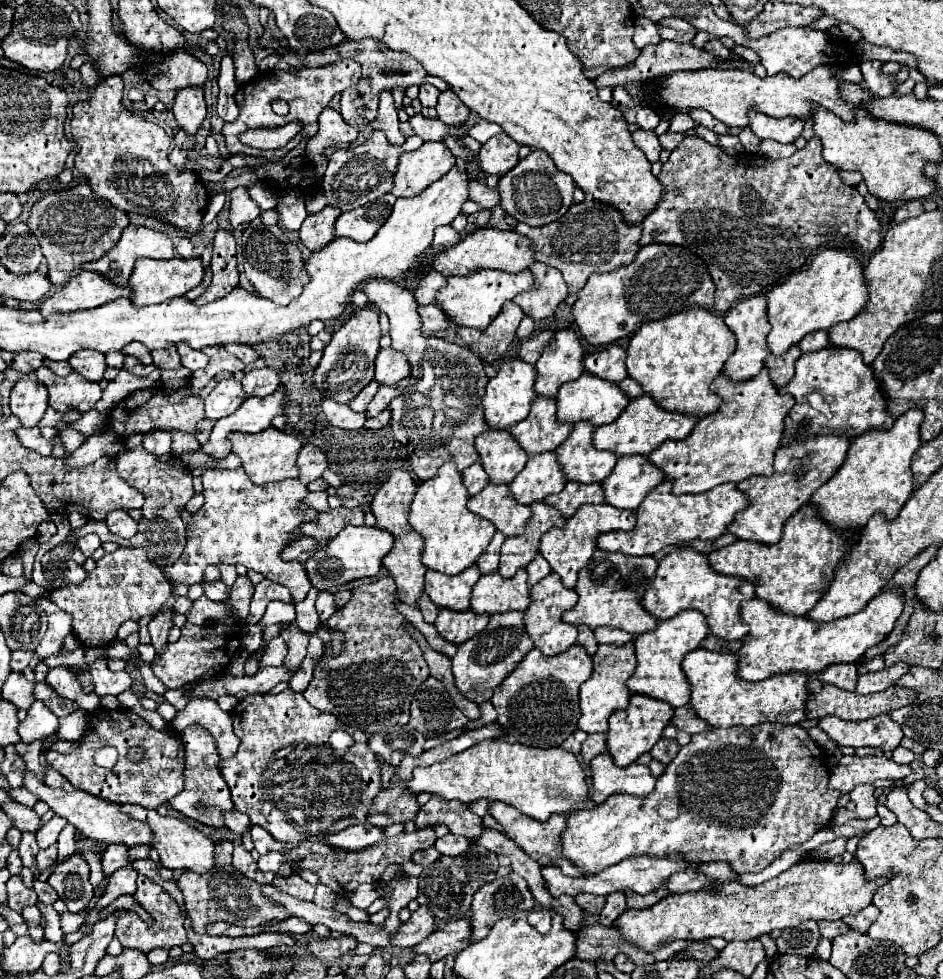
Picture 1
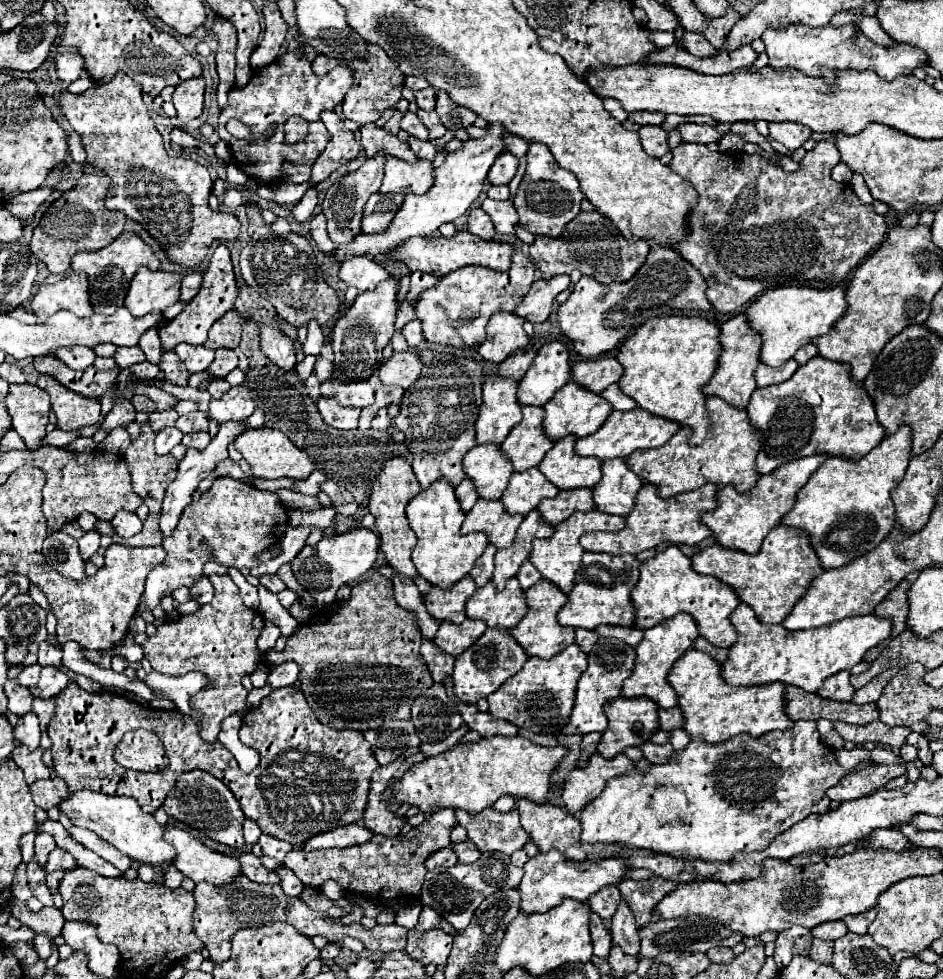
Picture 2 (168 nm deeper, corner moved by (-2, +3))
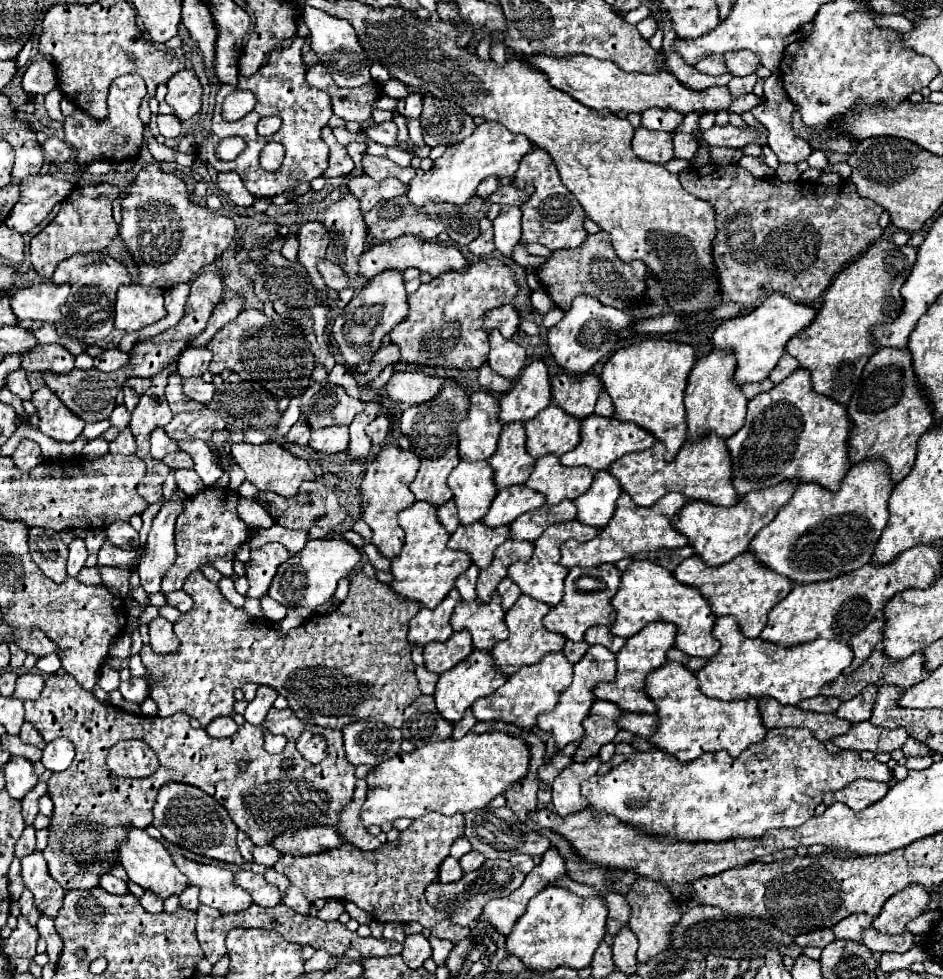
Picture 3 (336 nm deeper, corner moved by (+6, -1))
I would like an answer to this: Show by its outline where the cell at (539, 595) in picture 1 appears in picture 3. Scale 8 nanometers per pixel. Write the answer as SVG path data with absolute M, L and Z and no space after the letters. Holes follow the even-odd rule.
M520 595L520 599L514 603L514 607L504 617L504 623L508 627L508 639L496 643L494 649L492 649L492 659L494 659L496 671L500 671L502 675L510 677L522 665L538 663L546 653L550 653L550 651L562 651L566 639L560 633L552 633L552 631L544 629L544 625L542 625L542 617L548 613L548 609L550 609L548 605L538 603L532 597Z

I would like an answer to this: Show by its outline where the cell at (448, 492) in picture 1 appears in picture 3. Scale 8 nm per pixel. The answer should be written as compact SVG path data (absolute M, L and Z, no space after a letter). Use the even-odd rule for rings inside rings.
M416 501L412 507L404 509L398 515L398 523L406 533L406 543L398 557L392 559L392 591L404 601L418 601L422 607L434 609L454 587L458 575L462 575L470 567L470 557L464 551L450 551L446 547L448 533L442 529L436 507L424 501Z

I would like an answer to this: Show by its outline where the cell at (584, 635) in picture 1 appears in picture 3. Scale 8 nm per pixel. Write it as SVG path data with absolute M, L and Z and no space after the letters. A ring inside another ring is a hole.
M566 641L566 645L564 645L562 651L566 653L566 659L574 665L574 663L578 663L578 661L582 659L582 655L588 651L588 643L586 643L586 641L580 641L580 643Z

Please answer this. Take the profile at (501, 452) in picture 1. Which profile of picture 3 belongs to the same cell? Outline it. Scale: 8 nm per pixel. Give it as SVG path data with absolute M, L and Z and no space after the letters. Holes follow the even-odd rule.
M462 461L458 467L452 469L448 487L454 493L460 525L480 521L488 513L490 503L496 497L492 469L486 461Z

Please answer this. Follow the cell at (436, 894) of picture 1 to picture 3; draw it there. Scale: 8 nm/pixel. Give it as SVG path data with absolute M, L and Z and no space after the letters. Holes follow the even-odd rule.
M488 859L480 869L472 871L472 873L466 873L458 883L434 883L426 889L426 899L432 907L436 907L440 913L446 913L454 923L458 925L468 925L468 927L474 927L474 923L478 921L484 905L490 901L490 899L496 899L496 897L508 897L508 893L514 893L522 881L524 881L524 873L514 869L510 865L510 861L504 861L504 859Z

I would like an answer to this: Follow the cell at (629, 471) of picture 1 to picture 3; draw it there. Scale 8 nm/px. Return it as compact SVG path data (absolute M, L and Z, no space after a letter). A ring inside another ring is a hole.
M608 471L594 473L592 487L574 499L574 505L578 509L576 519L590 527L604 527L616 509L616 499L620 493L622 489L616 477L608 475Z

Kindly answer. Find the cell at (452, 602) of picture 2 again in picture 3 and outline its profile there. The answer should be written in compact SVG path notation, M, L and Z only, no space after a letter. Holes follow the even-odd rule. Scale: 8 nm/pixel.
M456 589L444 597L444 601L436 609L420 609L408 627L408 641L410 645L424 647L430 641L444 641L454 631L450 627L450 615L454 607L460 603L460 595Z

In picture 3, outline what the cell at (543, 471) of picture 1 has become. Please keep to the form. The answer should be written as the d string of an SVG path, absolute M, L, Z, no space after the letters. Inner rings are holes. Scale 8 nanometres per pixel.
M512 485L508 489L498 491L498 495L492 501L490 511L486 513L482 523L488 527L510 525L522 513L542 507L542 505L544 505L544 497L540 497L540 493L536 493L534 489L530 489L526 485Z

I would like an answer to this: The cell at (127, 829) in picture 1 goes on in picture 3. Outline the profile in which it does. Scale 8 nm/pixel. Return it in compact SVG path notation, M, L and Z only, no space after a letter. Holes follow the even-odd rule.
M130 827L128 833L130 833L130 839L122 843L122 847L120 847L120 851L118 851L118 853L120 853L120 855L118 855L118 861L120 861L120 865L126 869L126 873L130 875L130 879L132 879L136 885L140 885L140 887L146 889L146 891L152 891L152 893L158 895L162 901L168 899L170 895L176 895L176 897L178 897L184 889L190 887L190 885L188 885L188 877L184 877L184 875L178 871L178 867L174 865L170 853L166 851L166 847L164 847L160 841L152 839L144 829L132 829L132 827Z

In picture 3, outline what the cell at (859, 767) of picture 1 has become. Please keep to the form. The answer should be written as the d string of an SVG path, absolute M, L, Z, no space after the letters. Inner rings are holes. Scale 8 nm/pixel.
M858 779L858 781L850 783L848 787L840 789L840 791L826 793L824 795L824 805L832 805L836 801L842 801L850 809L864 809L864 807L870 807L874 801L880 801L888 793L888 789L890 789L888 783Z

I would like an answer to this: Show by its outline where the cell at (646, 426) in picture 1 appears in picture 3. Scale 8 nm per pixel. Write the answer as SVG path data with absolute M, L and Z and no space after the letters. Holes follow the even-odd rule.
M590 415L588 419L580 421L580 443L578 443L578 447L570 453L564 453L560 457L560 463L566 467L584 465L590 471L600 471L600 469L606 469L608 465L612 465L622 455L648 449L654 443L656 443L656 439L652 437L652 433L648 433L646 429L638 429L636 423L622 423L618 419L612 419L612 417L608 419L608 417L600 417L600 415Z

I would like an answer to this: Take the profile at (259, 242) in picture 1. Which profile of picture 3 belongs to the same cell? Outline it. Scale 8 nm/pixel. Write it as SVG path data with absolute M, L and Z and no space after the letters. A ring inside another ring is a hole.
M268 251L264 263L250 261L250 263L242 263L240 269L246 277L250 277L254 281L254 291L262 301L272 301L274 311L278 315L298 321L298 325L306 333L306 339L312 345L312 353L322 363L326 373L330 373L330 369L336 365L336 359L330 353L328 337L326 337L326 313L330 311L330 307L324 307L316 301L316 291L310 285L310 277L308 277L308 273L304 273L306 269L298 261L292 263L292 261L284 259L282 253L278 253L278 251Z

